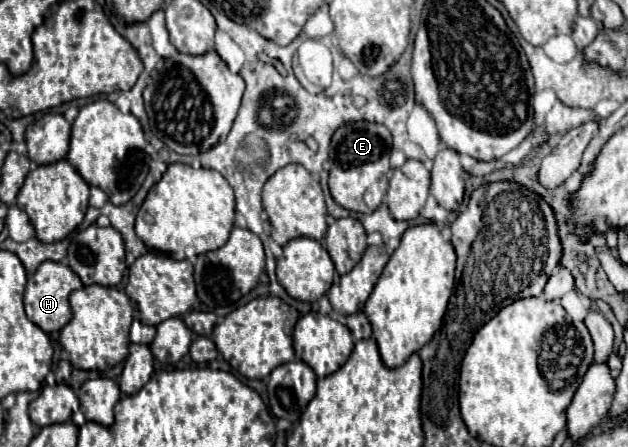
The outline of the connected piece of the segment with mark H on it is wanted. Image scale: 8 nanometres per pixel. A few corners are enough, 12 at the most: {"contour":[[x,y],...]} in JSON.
{"contour":[[67,265],[29,275],[25,311],[45,333],[71,319],[69,295],[83,287]]}

